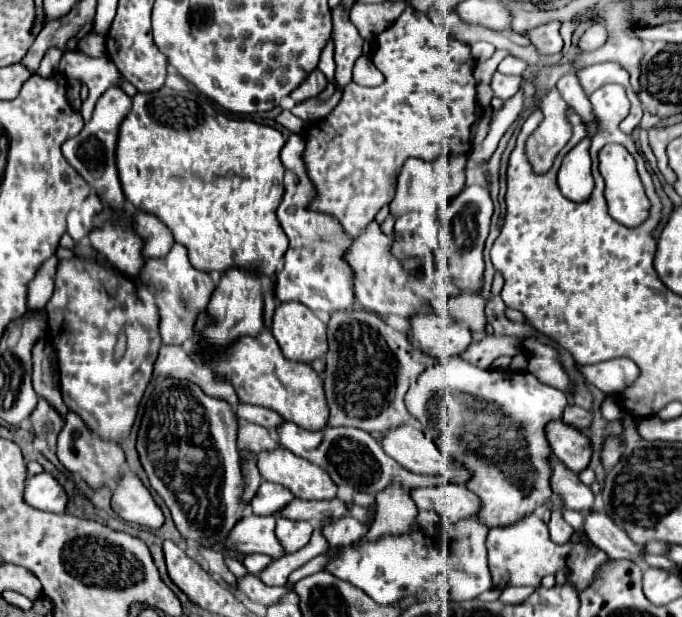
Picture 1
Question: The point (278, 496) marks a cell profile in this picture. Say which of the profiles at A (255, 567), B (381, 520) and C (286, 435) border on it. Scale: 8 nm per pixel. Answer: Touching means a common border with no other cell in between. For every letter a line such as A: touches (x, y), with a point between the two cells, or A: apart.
A: apart
B: apart
C: apart

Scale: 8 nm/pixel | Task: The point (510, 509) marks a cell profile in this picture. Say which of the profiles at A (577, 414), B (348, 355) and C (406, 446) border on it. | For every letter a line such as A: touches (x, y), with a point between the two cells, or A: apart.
A: touches (563, 412)
B: touches (410, 387)
C: touches (430, 437)

